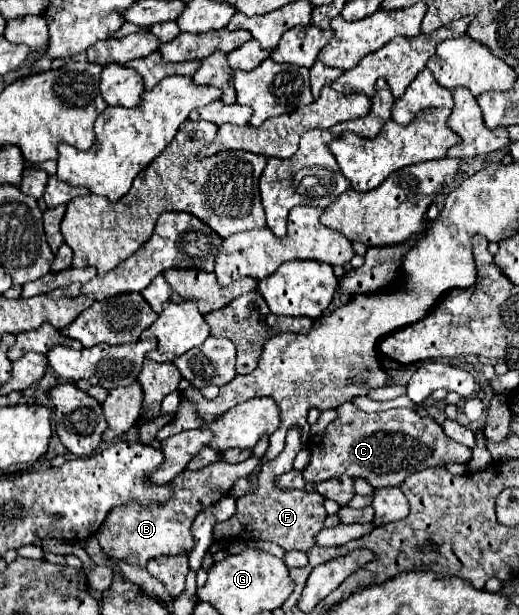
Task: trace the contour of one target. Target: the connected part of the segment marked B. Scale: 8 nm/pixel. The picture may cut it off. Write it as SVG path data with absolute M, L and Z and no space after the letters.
M247 458L245 462L239 464L227 464L225 460L219 460L197 472L185 470L181 472L181 476L171 480L175 492L167 504L157 504L149 508L137 504L125 504L113 508L105 518L105 524L101 524L101 528L97 530L97 540L101 544L101 550L109 558L119 558L139 568L147 568L147 562L159 558L161 554L163 556L189 554L195 546L191 524L197 518L197 514L207 508L213 508L227 494L225 490L233 486L237 478L249 476L257 464L259 458Z

